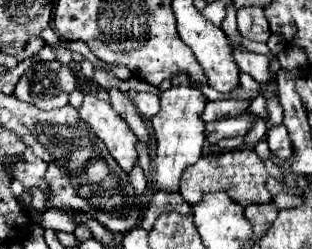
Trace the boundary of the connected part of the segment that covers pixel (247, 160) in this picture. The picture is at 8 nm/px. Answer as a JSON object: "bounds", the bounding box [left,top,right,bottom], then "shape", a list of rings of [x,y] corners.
{"bounds":[180,148,272,208],"shape":[[[240,148],[240,150],[220,152],[220,154],[206,154],[196,164],[188,166],[182,174],[180,194],[188,204],[194,204],[202,198],[202,192],[226,190],[232,196],[232,200],[236,200],[240,206],[246,208],[250,204],[272,202],[272,194],[266,190],[264,180],[266,180],[266,168],[262,158],[252,148]]]}

